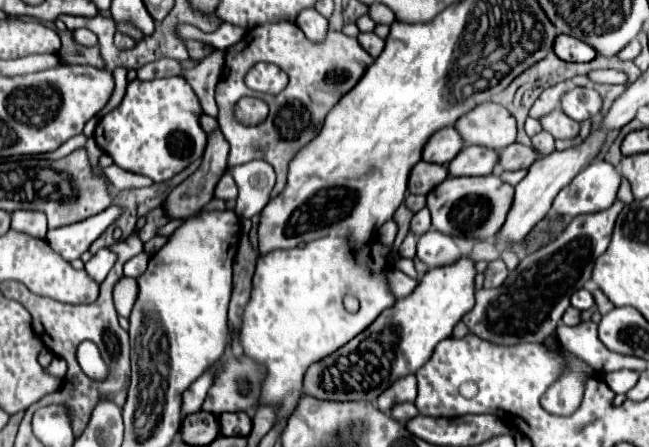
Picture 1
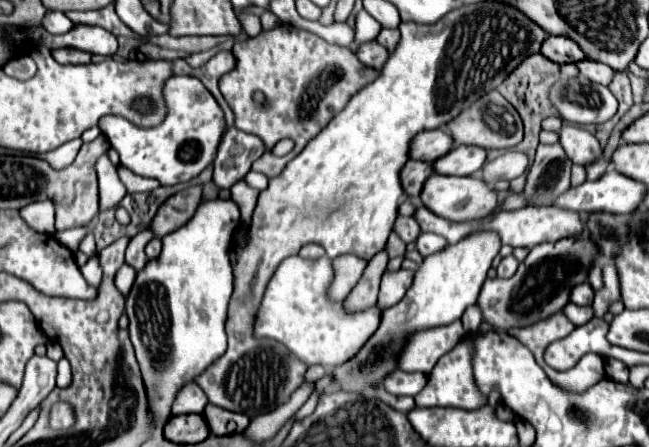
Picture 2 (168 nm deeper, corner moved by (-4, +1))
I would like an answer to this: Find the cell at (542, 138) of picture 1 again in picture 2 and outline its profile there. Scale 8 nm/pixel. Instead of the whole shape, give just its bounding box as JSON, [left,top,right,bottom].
[524,144,572,206]

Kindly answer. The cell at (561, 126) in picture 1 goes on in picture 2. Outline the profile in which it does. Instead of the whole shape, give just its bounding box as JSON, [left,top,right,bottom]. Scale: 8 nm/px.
[560,124,602,164]

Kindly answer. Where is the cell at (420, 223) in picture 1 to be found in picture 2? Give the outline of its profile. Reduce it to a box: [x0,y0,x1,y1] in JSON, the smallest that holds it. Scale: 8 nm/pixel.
[394,216,420,242]

